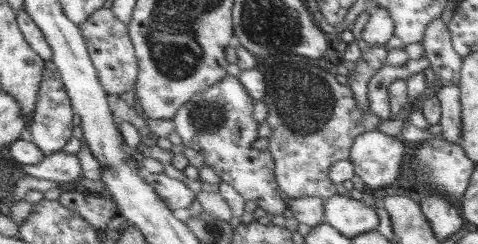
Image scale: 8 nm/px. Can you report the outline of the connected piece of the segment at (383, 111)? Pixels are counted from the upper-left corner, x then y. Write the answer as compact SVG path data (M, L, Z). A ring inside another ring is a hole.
M426 54L418 60L409 59L403 66L390 66L385 64L367 83L367 91L364 95L364 103L369 110L382 120L391 116L389 106L389 86L397 80L407 80L419 72L429 69L429 61Z

